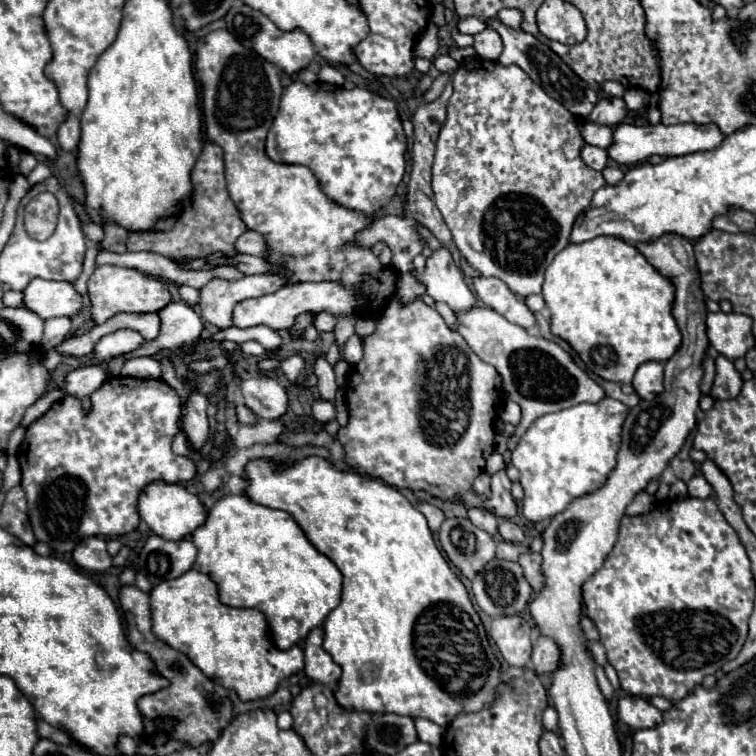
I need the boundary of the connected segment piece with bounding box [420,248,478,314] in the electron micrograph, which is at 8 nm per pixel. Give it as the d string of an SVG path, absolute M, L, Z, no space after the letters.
M446 248L432 252L420 280L426 284L426 292L436 302L446 302L456 314L468 312L472 310L472 306L478 306L476 294L464 282Z

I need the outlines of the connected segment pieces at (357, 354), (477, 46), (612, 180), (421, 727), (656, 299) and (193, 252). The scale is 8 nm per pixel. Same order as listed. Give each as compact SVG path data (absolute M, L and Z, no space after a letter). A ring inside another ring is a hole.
M354 334L348 342L346 342L346 348L344 348L344 360L352 366L356 366L356 362L360 362L360 358L364 356L362 352L362 342L358 338L358 334Z
M484 30L474 36L474 50L484 60L496 60L502 54L502 40L494 30Z
M608 166L608 168L604 168L604 170L602 170L602 174L604 174L606 182L608 182L608 184L612 184L612 186L616 186L616 184L624 178L624 172L622 172L620 168L616 168L616 166Z
M414 718L416 722L416 732L418 732L418 738L426 744L432 744L432 746L440 746L442 744L442 734L444 734L444 728L434 724L432 720L426 720L426 718Z
M598 236L590 242L568 244L548 266L542 296L552 314L552 334L566 340L578 352L580 360L604 380L628 384L640 364L648 360L666 362L680 346L680 330L672 316L676 286L668 276L662 276L636 246L622 238Z
M208 142L204 144L202 154L198 156L192 168L192 194L184 202L176 226L168 232L134 232L128 238L128 250L140 252L152 248L154 252L166 258L196 258L196 256L206 256L210 252L224 252L232 256L236 254L234 242L242 232L246 232L246 226L240 220L238 208L234 206L226 190L222 148L218 144Z

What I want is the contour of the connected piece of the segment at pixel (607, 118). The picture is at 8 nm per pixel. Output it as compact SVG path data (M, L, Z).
M602 98L594 106L592 114L586 118L588 122L596 122L602 126L618 126L626 118L626 104L622 98Z

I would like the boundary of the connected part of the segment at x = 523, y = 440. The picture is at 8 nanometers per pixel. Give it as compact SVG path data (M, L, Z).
M604 398L598 404L580 404L544 414L530 424L512 450L512 464L520 470L520 484L524 488L522 512L528 522L548 520L560 514L572 500L604 486L616 466L626 416L626 404Z

